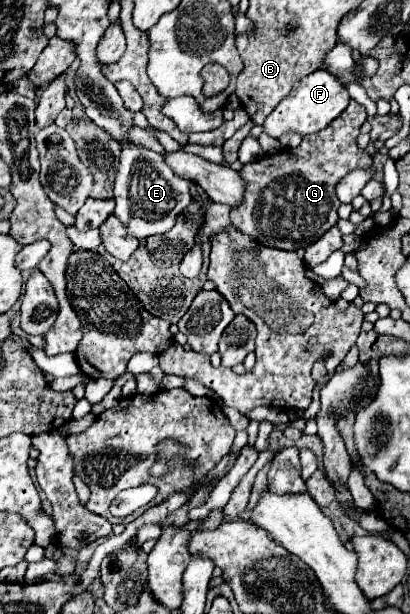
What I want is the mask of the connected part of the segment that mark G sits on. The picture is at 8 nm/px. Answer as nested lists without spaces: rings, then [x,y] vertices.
[[[350,100],[348,108],[334,122],[316,134],[304,136],[298,148],[284,148],[278,154],[244,164],[240,170],[244,196],[230,212],[232,226],[268,248],[298,250],[314,244],[338,222],[336,212],[340,200],[336,196],[336,184],[354,168],[372,164],[372,158],[356,144],[366,116],[366,108]]]

